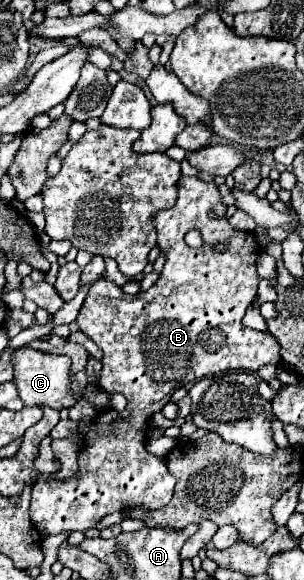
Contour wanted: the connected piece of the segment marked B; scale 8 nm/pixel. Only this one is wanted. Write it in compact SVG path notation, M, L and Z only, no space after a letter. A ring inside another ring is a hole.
M193 176L179 178L179 196L175 206L167 210L159 210L155 214L155 232L157 246L163 254L167 254L167 262L159 280L147 290L135 296L123 294L119 298L119 286L111 280L97 280L77 316L79 330L87 334L101 350L103 350L103 368L99 376L99 388L105 392L121 392L129 402L125 412L103 410L97 418L93 418L89 432L85 434L83 448L79 450L79 470L73 478L67 480L39 480L33 486L31 498L31 520L35 528L45 534L61 534L71 530L89 530L99 524L99 520L113 512L125 512L127 508L143 506L149 510L163 508L175 488L175 478L167 470L165 458L150 454L145 448L149 418L159 412L175 392L175 388L199 382L201 378L225 370L251 370L257 372L265 364L281 364L281 344L269 332L257 332L245 328L241 318L245 316L247 306L253 302L257 294L257 270L255 260L259 254L259 244L251 232L235 230L227 216L215 216L215 205L221 204L221 195L214 182L203 182ZM187 230L199 230L203 236L201 248L187 246L183 236ZM225 242L227 248L223 252L215 250L213 244Z

